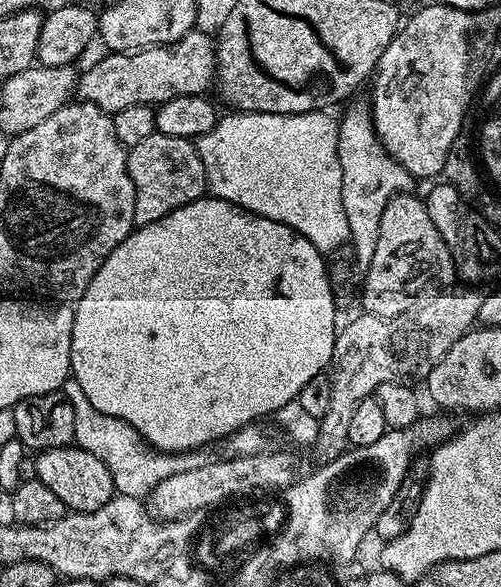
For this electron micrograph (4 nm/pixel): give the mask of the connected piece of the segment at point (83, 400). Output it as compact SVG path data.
M71 377L65 380L63 390L67 401L71 401L71 409L75 409L73 443L87 453L95 453L95 457L99 457L99 461L107 465L117 495L144 500L154 485L160 485L176 474L199 469L203 464L202 457L197 453L162 453L149 448L141 434L127 425L127 421L111 417L111 413L99 413L99 409L95 409L95 405L87 401L87 393L83 393L83 389L79 389L79 385Z

